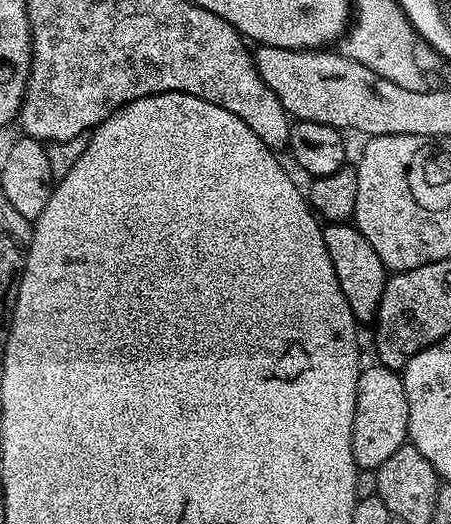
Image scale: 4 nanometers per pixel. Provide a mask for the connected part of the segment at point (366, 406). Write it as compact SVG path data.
M375 366L361 369L356 390L356 414L352 426L352 454L359 469L379 468L408 440L408 398L395 369Z

